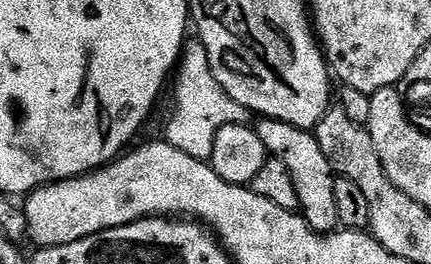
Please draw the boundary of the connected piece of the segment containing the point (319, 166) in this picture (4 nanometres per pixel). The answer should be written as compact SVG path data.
M259 117L256 129L260 140L264 140L264 148L269 157L280 160L284 168L288 168L288 176L292 176L292 188L296 188L298 210L302 219L317 234L333 234L339 229L336 216L336 177L332 164L328 164L328 156L324 156L316 136L309 130L301 130L287 122L275 118Z

